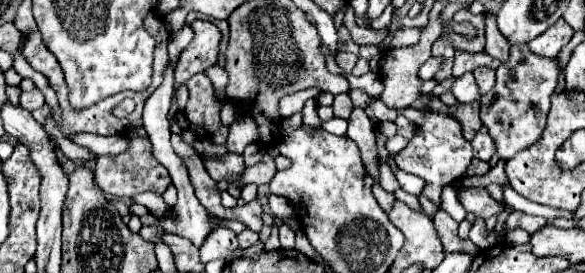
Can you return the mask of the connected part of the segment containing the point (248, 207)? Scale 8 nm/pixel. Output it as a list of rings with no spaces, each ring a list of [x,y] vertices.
[[[257,200],[249,202],[249,204],[243,204],[243,206],[235,206],[235,208],[225,208],[221,218],[227,218],[227,220],[241,220],[247,224],[247,228],[259,232],[261,230],[261,214],[263,214],[263,208]]]

